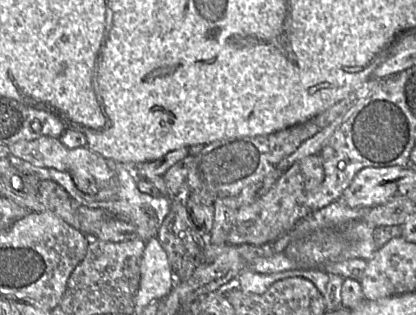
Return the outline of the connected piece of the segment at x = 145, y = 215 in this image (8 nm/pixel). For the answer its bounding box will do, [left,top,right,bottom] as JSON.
[37,161,171,242]

